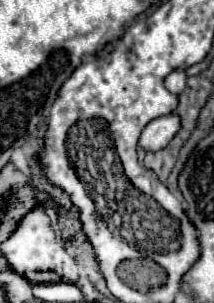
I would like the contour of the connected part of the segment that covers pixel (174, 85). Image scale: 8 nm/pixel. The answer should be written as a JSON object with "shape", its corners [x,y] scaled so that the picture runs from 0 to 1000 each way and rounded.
{"shape":[[[827,228],[827,234],[799,234],[780,254],[771,254],[771,287],[799,300],[799,307],[846,307],[874,281],[874,248],[855,228]]]}

